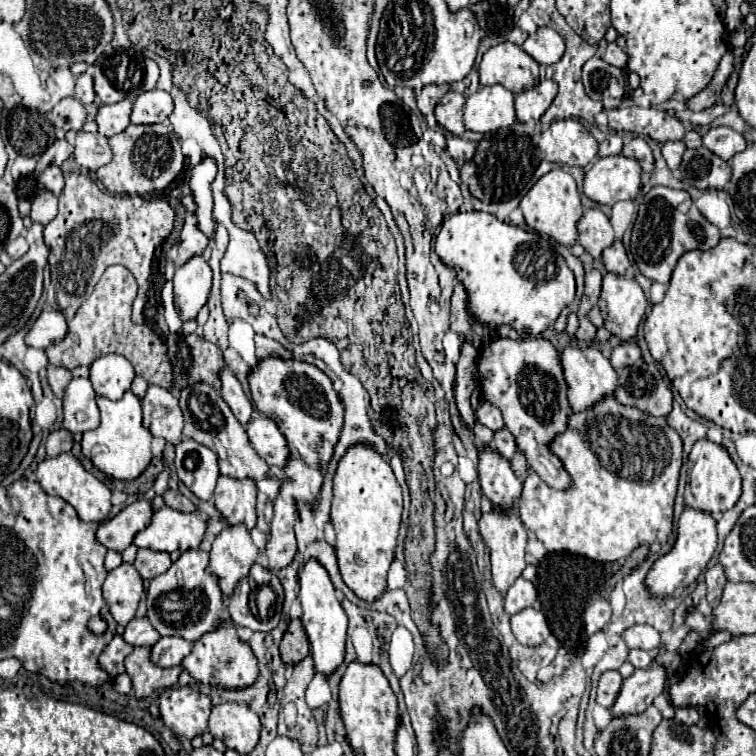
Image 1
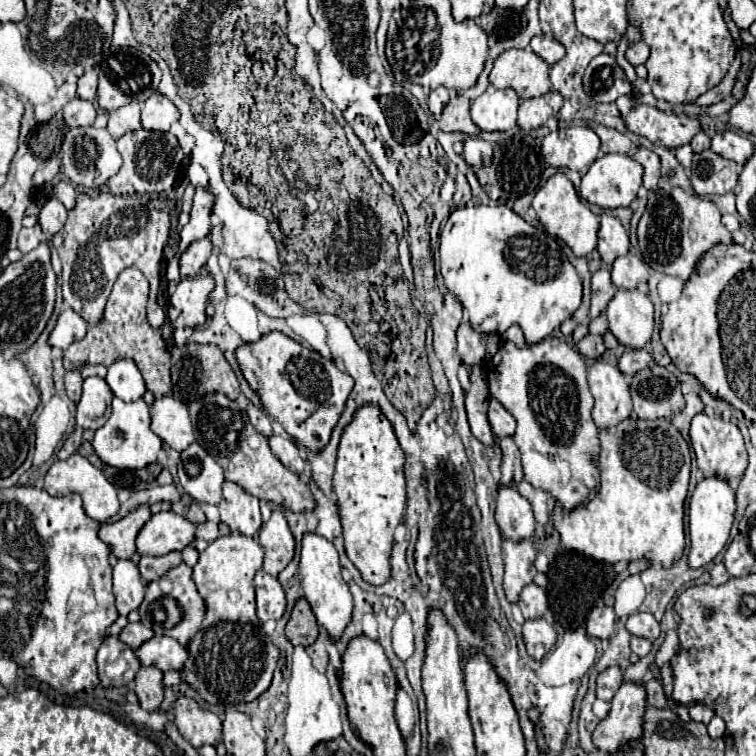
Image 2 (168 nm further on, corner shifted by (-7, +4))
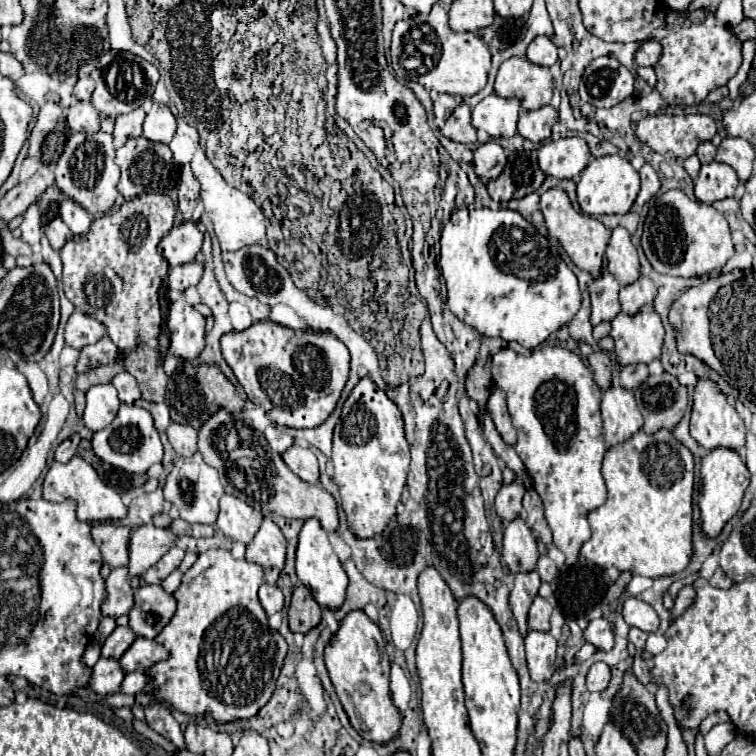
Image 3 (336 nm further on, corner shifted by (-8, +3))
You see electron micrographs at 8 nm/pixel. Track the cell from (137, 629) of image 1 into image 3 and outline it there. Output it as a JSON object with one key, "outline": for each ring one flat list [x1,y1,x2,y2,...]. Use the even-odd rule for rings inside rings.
{"outline":[[116,626,116,630,102,644,100,656,104,656,104,658,116,658,118,660,128,650,128,646,134,640,136,640,136,634,128,626]]}

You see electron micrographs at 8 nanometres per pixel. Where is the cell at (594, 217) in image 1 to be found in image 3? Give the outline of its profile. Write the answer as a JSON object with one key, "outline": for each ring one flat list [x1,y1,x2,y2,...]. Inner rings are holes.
{"outline":[[614,228,610,244,606,248,608,270,620,282,620,286,628,286,640,278,640,260,638,250,630,242,630,234,626,228]]}

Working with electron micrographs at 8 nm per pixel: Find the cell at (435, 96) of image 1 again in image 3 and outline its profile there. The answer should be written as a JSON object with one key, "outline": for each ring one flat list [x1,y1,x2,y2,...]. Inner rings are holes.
{"outline":[[438,94,434,100,434,116,436,126,442,128,448,114,452,114,452,110,458,106,458,98,450,96,450,94]]}

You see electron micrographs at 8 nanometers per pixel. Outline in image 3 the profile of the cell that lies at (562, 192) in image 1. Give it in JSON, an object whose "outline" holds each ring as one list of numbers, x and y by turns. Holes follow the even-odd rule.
{"outline":[[550,188,546,194,542,194,540,210,544,214,548,234,560,242,560,246,570,256,570,260,580,270,590,272,592,278,600,278,600,274,602,274,602,258,604,258,606,246,608,246,610,230,602,222,598,222,594,216,584,216,582,212,576,212,572,208,566,192,560,190,560,188]]}

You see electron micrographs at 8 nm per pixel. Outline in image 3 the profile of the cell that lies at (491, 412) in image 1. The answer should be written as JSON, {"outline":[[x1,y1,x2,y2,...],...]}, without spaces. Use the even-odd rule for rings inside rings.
{"outline":[[494,388,492,394,490,394,488,412,490,412,500,436,504,438,504,442,514,446,516,444,516,430,510,422,510,414,508,414,508,408,506,408,506,398,504,398,504,392,500,388]]}

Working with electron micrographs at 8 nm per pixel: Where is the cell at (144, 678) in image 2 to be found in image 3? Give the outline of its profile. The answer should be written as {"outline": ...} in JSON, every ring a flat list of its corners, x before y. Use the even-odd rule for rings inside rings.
{"outline":[[152,704,148,708,144,708,146,712,146,722,148,726,158,732,160,736,164,736,166,740,170,740,176,748,184,748,184,734,180,724,174,720,174,716,170,714,170,710,162,704]]}

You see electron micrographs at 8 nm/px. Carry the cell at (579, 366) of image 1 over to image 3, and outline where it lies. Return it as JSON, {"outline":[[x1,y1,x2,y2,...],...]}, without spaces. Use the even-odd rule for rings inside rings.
{"outline":[[612,386,602,392,602,422,606,446,612,448,632,434,642,430,644,418,636,406,634,394,622,386]]}

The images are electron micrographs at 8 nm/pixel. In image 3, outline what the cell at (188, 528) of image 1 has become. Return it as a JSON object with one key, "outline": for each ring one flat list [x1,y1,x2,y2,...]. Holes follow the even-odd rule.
{"outline":[[154,524,140,526,130,534,128,542,128,576,142,576,150,566,154,566,170,548,176,536,166,528,156,528]]}

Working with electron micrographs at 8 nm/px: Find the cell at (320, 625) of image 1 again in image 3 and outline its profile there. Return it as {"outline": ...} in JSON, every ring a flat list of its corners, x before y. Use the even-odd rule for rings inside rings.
{"outline":[[310,518,304,522,302,532,298,536,298,548,296,548,296,574,298,580,312,592,314,600,320,606,326,608,340,608,344,598,346,598,346,586,348,586,348,576,338,560,338,556,332,550,332,544,328,540,326,530,320,526,316,518]]}

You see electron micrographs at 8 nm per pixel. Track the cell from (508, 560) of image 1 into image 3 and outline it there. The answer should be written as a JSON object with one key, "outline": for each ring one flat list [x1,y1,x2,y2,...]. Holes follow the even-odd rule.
{"outline":[[536,570,528,574,514,574,514,586,510,592,510,608,514,612,514,618,518,622,518,630,522,636,528,634,528,626,526,626,528,608,532,604,532,598,538,596,538,586,540,586,540,576]]}

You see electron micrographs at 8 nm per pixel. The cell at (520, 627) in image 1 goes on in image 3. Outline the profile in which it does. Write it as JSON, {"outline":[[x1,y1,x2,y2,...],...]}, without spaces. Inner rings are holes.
{"outline":[[530,630,526,636,528,672,534,682,548,682,556,670,556,638,550,632]]}

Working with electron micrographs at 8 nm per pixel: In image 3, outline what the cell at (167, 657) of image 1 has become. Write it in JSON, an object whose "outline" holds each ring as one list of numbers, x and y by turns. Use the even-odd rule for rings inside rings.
{"outline":[[136,638,136,642,132,642,132,646,122,654,120,658,120,666,124,666,124,672,142,672,146,668,150,668,152,664,156,664,158,660,164,660,168,656,166,648,156,644,154,640,146,640,146,638]]}

